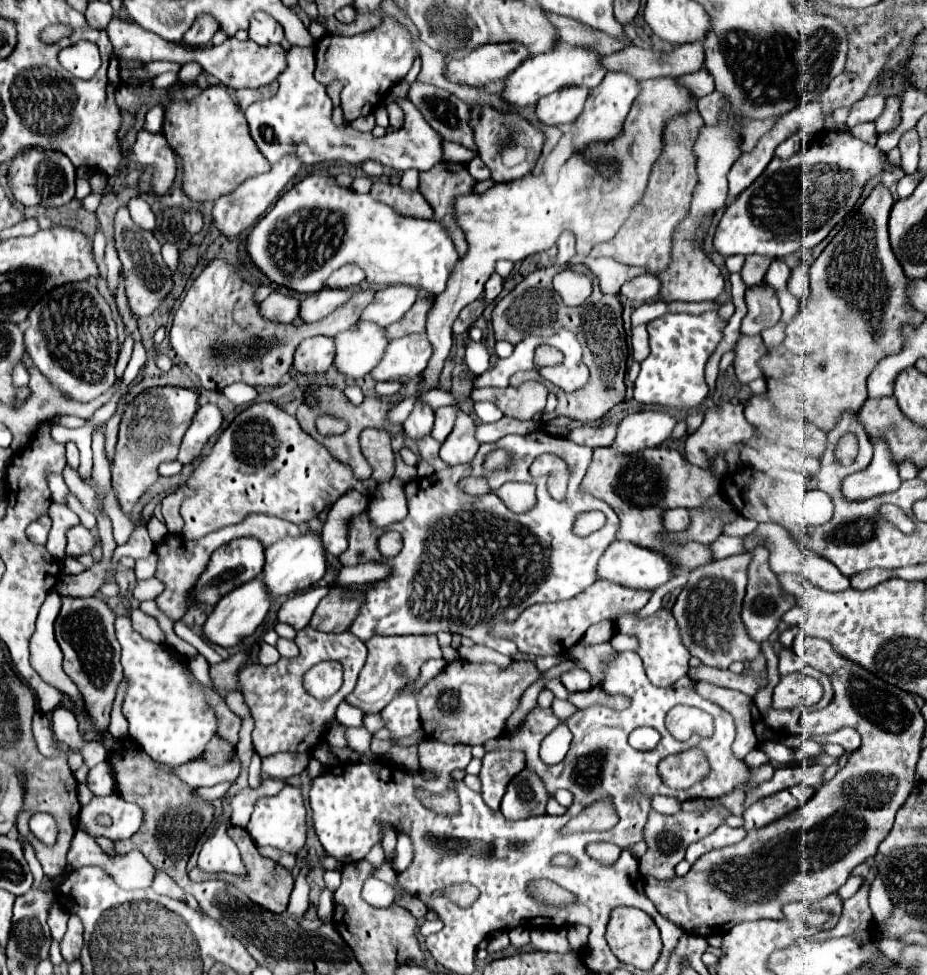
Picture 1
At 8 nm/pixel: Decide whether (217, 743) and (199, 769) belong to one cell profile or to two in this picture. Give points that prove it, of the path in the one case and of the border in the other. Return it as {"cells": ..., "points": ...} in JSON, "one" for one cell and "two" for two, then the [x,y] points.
{"cells":"two","points":[[202,757],[212,762],[212,764],[225,764],[230,754],[234,752]]}

